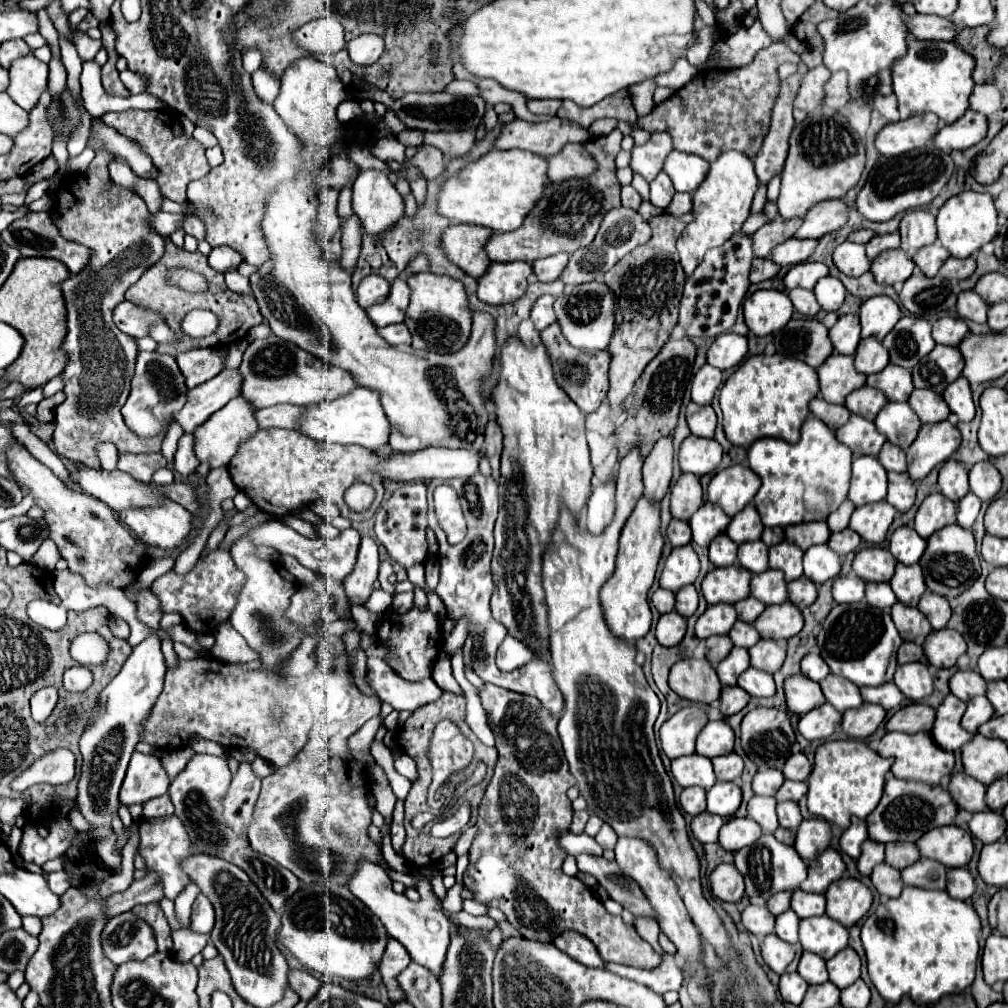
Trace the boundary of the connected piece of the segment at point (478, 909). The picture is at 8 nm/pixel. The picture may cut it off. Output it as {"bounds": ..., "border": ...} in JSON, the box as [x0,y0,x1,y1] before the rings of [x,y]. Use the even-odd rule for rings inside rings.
{"bounds":[463,899,487,916],"border":[[[463,899],[463,910],[473,916],[482,916],[487,914],[487,907],[472,899]]]}

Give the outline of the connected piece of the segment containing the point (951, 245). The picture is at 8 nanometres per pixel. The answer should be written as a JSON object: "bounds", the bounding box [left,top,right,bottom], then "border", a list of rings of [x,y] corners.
{"bounds":[936,190,998,258],"border":[[[968,190],[968,192],[956,194],[940,208],[936,216],[936,226],[938,226],[938,240],[942,242],[942,246],[948,248],[948,252],[954,258],[968,258],[970,254],[980,250],[984,244],[992,242],[998,232],[994,200],[986,192]]]}

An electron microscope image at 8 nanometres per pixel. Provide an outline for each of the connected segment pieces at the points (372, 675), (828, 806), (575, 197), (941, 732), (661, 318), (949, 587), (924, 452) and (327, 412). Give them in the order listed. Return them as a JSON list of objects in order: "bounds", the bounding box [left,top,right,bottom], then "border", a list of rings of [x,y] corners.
[{"bounds":[366,657,442,710],"border":[[[367,657],[366,682],[380,702],[390,704],[394,710],[414,710],[442,696],[442,690],[430,678],[422,682],[406,682],[378,657]]]},{"bounds":[808,740,892,828],"border":[[[862,740],[824,742],[816,750],[814,770],[808,778],[808,810],[816,818],[848,828],[852,816],[866,818],[878,806],[890,766],[892,758],[878,756]]]},{"bounds":[484,130,622,262],"border":[[[612,130],[606,136],[590,138],[582,146],[590,152],[590,156],[596,160],[596,172],[592,172],[586,178],[572,178],[564,182],[548,182],[544,188],[544,194],[534,204],[530,214],[524,218],[524,224],[506,234],[492,234],[484,246],[486,254],[492,262],[510,262],[510,260],[522,260],[522,262],[534,262],[538,258],[554,256],[558,252],[572,254],[578,248],[588,246],[598,228],[602,218],[608,210],[620,208],[620,182],[616,178],[616,166],[614,158],[620,152],[622,134],[618,130]]]},{"bounds":[932,694,974,752],"border":[[[948,694],[944,702],[938,706],[936,722],[932,728],[932,738],[940,748],[954,752],[954,750],[960,750],[964,744],[968,744],[970,738],[974,738],[974,734],[966,732],[960,726],[964,708],[966,708],[966,702],[958,700],[952,694]]]},{"bounds":[604,212,692,408],"border":[[[664,212],[654,216],[650,220],[652,238],[646,244],[634,248],[628,256],[624,256],[616,264],[616,268],[604,274],[604,284],[614,292],[616,304],[614,334],[608,344],[608,352],[612,356],[608,372],[610,376],[608,402],[612,408],[620,408],[626,402],[642,370],[662,350],[662,346],[668,342],[676,326],[682,288],[686,282],[686,274],[676,252],[676,240],[690,220],[692,214],[676,218]]]},{"bounds":[920,524,980,598],"border":[[[950,524],[934,532],[934,536],[928,538],[928,546],[920,558],[920,566],[924,570],[926,586],[932,592],[944,598],[954,598],[962,594],[980,576],[980,558],[976,554],[976,540],[974,540],[972,530],[966,530],[958,524]]]},{"bounds":[906,420,960,480],"border":[[[948,420],[938,424],[922,424],[918,438],[906,452],[910,478],[922,480],[928,476],[936,464],[946,462],[958,450],[960,442],[960,430]]]},{"bounds":[298,388,390,450],"border":[[[354,388],[352,392],[336,400],[322,400],[316,406],[308,406],[306,412],[302,412],[298,418],[298,432],[314,440],[326,440],[338,444],[360,444],[368,450],[380,450],[380,446],[388,444],[390,424],[378,400],[378,392],[368,388]]]}]

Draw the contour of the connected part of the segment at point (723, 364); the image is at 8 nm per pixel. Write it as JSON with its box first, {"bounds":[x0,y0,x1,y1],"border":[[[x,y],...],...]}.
{"bounds":[708,332,748,370],"border":[[[726,332],[726,334],[720,334],[712,342],[708,350],[708,364],[720,370],[728,370],[728,368],[738,366],[744,360],[746,352],[748,352],[746,338],[734,332]]]}

